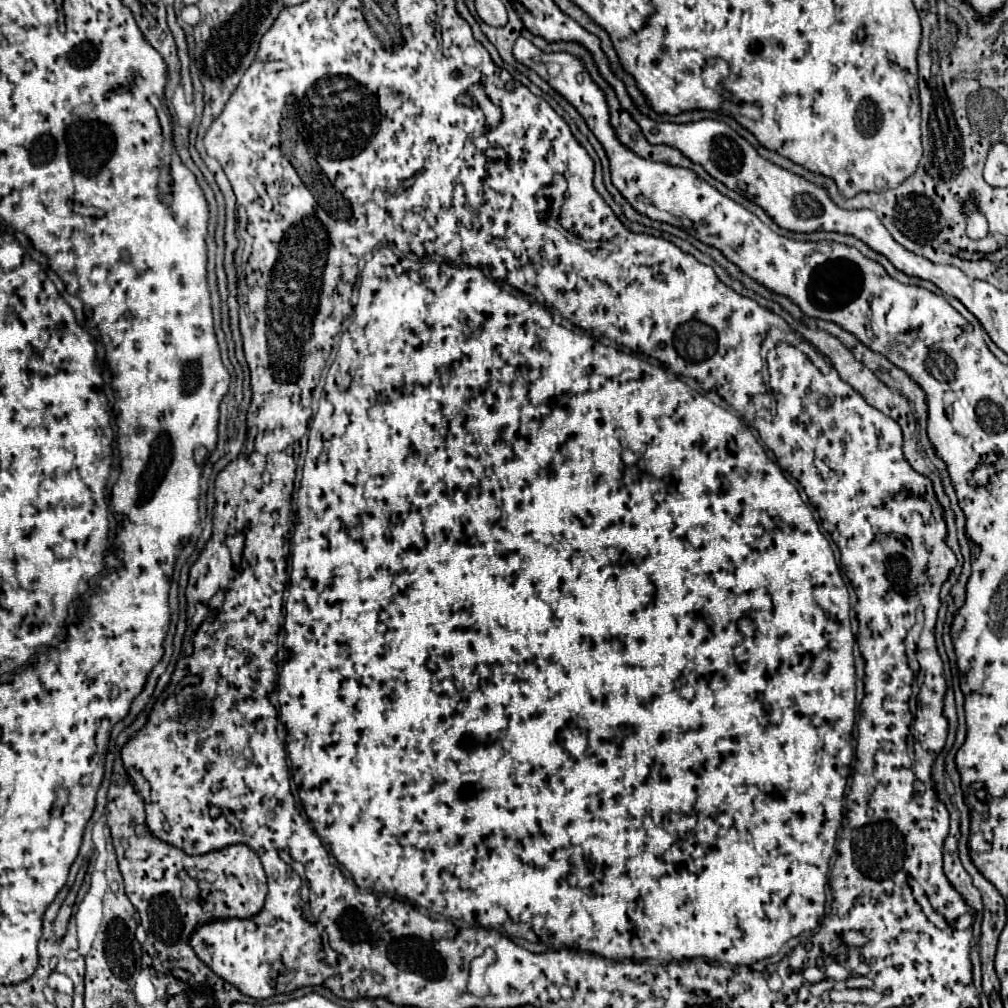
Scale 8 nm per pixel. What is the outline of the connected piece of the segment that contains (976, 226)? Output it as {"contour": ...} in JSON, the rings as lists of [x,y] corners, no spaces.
{"contour":[[[971,210],[967,216],[967,236],[973,240],[979,240],[979,238],[985,238],[987,234],[989,234],[989,226],[985,216],[977,210]]]}

